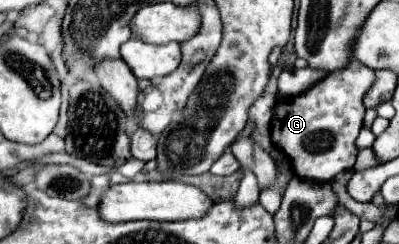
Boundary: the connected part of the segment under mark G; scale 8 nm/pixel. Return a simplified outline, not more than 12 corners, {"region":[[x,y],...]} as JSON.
{"region":[[353,60],[273,108],[299,178],[355,164],[373,68]]}

